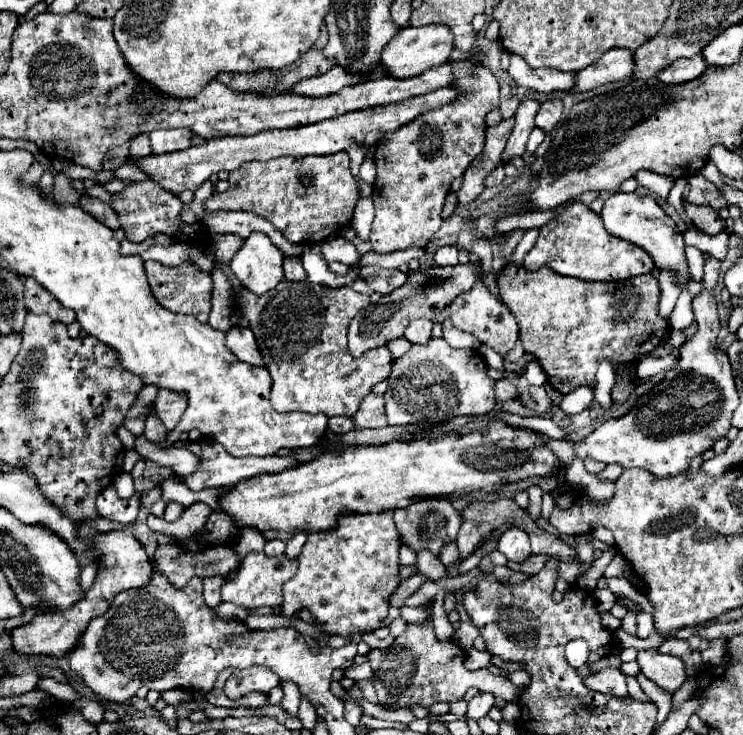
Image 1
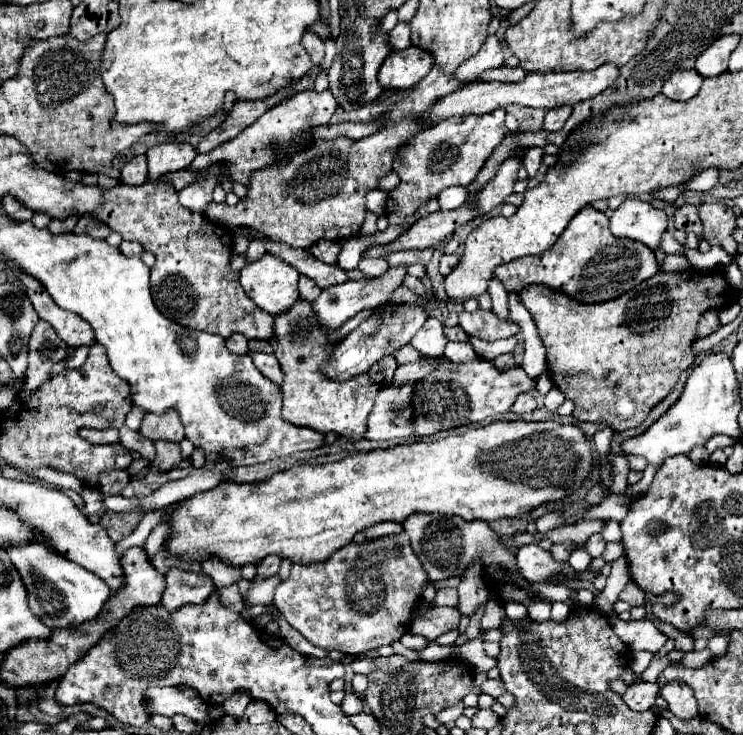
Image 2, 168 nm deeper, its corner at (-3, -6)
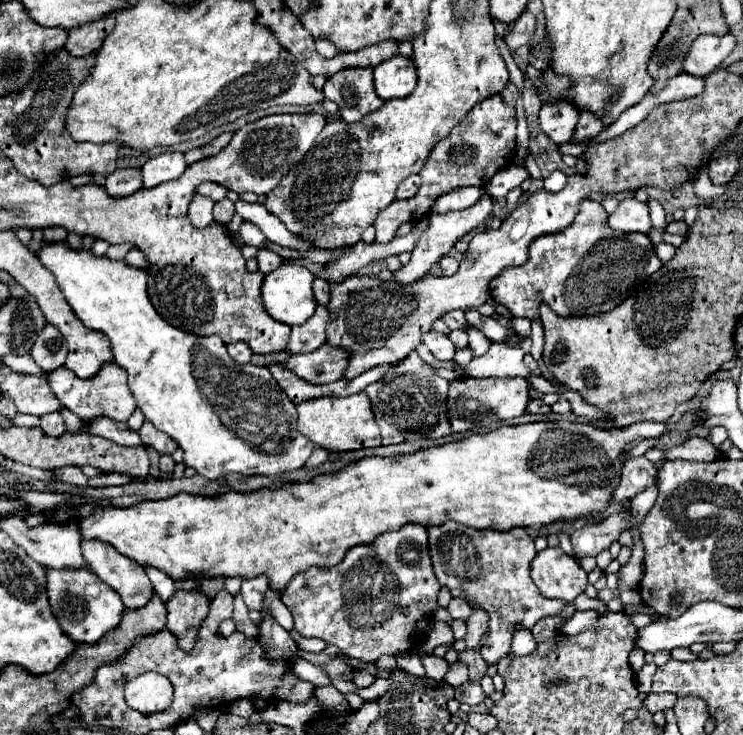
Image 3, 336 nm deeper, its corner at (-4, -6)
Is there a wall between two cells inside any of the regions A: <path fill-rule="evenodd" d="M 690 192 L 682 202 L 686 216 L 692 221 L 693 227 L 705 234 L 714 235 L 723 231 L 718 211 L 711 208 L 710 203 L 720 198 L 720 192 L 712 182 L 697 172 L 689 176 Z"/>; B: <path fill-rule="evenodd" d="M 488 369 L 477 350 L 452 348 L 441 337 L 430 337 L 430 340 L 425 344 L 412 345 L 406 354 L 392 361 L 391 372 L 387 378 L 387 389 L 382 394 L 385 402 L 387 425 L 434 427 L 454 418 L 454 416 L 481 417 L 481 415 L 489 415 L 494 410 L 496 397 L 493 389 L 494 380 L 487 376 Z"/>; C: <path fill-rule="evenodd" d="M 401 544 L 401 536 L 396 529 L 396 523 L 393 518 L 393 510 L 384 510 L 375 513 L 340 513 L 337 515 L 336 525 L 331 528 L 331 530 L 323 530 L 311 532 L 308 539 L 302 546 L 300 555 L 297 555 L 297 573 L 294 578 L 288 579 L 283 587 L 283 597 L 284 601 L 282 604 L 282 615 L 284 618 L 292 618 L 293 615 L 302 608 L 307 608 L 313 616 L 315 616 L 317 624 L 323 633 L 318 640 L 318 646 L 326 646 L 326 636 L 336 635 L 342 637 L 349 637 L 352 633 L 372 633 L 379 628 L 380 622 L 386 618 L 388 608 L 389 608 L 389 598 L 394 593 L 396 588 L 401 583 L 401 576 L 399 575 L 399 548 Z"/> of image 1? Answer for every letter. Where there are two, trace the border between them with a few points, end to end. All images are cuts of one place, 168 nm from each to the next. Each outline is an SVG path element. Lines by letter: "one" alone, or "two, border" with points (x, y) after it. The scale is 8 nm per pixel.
A: two, border (684, 199), (700, 205), (709, 205)
B: one
C: one

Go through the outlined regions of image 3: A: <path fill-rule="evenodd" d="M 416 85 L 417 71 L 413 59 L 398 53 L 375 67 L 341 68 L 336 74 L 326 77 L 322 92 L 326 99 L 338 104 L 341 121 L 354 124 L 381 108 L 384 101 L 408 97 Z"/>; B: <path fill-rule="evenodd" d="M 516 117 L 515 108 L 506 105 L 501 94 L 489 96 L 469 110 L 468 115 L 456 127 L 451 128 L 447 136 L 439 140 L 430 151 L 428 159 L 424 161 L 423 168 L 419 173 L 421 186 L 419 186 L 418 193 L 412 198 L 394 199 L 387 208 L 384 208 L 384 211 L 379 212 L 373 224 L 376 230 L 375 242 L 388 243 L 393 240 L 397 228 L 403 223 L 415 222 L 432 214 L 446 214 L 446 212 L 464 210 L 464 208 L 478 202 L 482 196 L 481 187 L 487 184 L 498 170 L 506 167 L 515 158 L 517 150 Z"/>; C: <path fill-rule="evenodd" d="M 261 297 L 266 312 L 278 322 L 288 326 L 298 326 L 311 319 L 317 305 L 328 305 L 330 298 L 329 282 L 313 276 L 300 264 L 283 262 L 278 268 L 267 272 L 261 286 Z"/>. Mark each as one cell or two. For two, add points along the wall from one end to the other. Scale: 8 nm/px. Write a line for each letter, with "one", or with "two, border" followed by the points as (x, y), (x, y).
A: two, border (374, 67), (372, 73), (373, 87), (375, 92), (384, 100)
B: two, border (480, 187), (463, 186), (445, 191), (430, 205), (427, 211), (428, 215)
C: two, border (316, 276), (312, 280), (311, 289), (317, 304)

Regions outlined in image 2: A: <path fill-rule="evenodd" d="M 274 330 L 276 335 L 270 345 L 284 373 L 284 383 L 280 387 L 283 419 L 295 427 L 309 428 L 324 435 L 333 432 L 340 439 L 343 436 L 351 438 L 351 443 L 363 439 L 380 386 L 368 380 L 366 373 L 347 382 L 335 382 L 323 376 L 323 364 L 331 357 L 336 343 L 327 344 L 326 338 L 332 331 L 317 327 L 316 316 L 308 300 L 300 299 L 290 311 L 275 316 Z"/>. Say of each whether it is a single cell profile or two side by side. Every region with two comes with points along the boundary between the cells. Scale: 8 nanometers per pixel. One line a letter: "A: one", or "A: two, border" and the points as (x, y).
A: one

